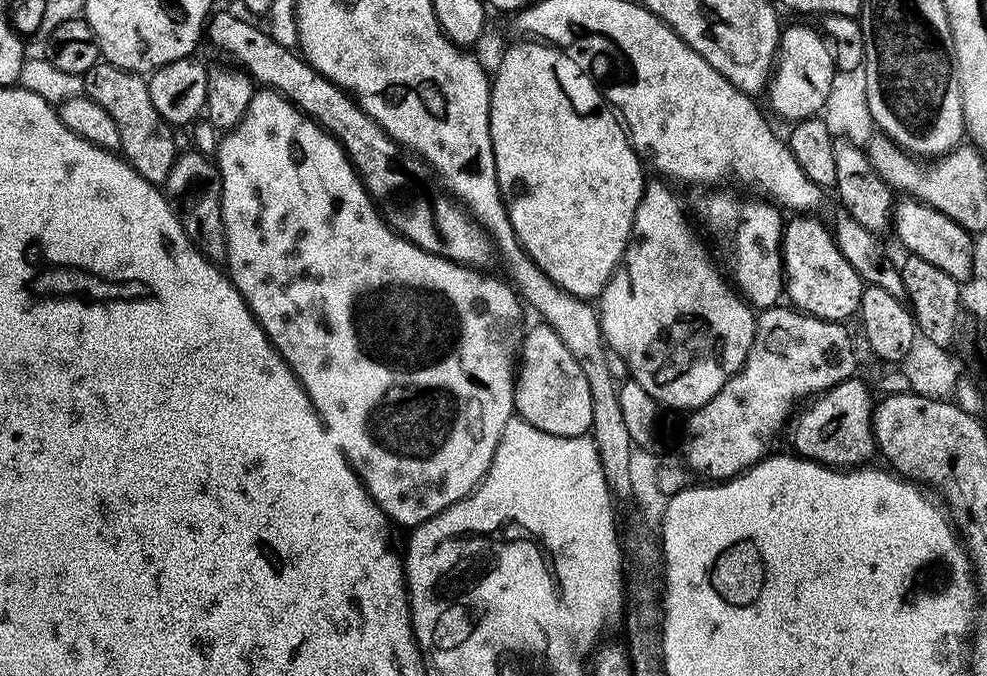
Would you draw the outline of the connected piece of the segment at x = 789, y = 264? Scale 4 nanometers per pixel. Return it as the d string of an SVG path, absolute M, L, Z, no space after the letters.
M796 218L784 229L784 243L782 255L784 257L784 275L786 277L786 296L799 311L808 313L809 316L817 316L823 320L837 322L847 321L847 316L855 317L860 311L860 299L866 287L860 275L854 270L854 266L842 254L842 250L836 245L836 237L831 231L827 232L816 220L804 220L808 218Z

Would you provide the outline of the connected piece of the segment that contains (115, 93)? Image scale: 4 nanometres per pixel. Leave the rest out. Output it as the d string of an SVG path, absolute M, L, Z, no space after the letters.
M98 62L89 72L84 73L83 95L89 96L118 126L118 138L120 139L119 151L123 159L132 165L132 169L146 182L160 186L165 183L170 174L170 166L176 160L178 147L172 137L173 129L154 110L154 102L150 102L150 90L147 79L141 73L127 72L118 66L107 62Z

